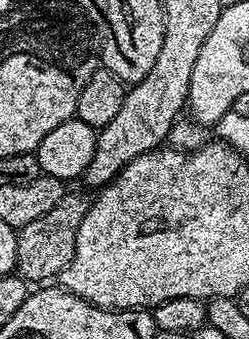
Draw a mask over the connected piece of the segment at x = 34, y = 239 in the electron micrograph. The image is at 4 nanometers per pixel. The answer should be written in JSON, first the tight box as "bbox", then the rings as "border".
{"bbox":[16,194,90,282],"border":[[[66,194],[43,218],[35,218],[35,222],[27,222],[17,232],[17,267],[16,275],[26,282],[49,282],[52,278],[60,277],[61,272],[71,262],[75,254],[75,238],[79,234],[79,222],[87,214],[90,201],[81,196]]]}

